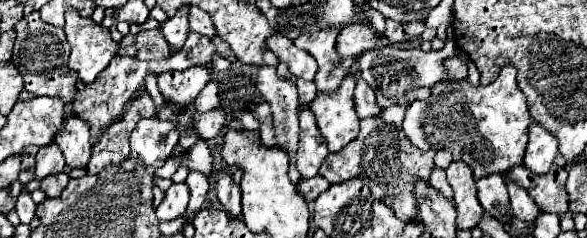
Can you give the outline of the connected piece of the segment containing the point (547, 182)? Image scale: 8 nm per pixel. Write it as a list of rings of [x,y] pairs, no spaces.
[[[514,166],[504,172],[506,178],[522,186],[540,206],[542,212],[564,214],[568,212],[568,194],[566,194],[566,170],[560,166],[552,166],[548,174],[534,174],[526,166]]]

